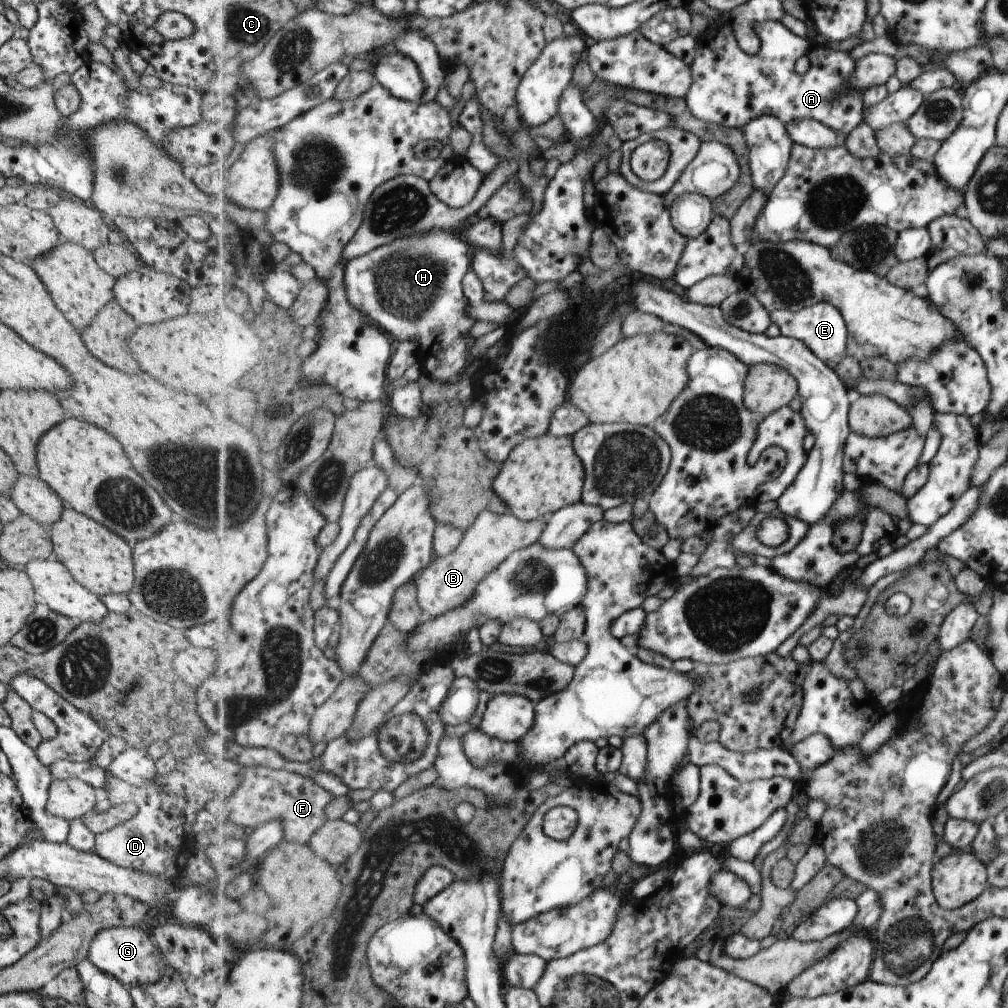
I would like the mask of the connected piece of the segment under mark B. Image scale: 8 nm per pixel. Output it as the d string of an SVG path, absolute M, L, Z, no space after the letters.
M481 512L473 526L465 530L464 539L457 550L444 557L435 557L427 568L415 576L418 601L425 617L434 619L469 602L477 594L479 584L487 575L495 571L515 551L539 542L547 526L548 518L522 521L512 512Z

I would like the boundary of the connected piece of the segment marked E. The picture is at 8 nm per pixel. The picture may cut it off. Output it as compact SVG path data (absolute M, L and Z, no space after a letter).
M823 302L813 307L807 307L801 311L787 309L773 310L771 313L772 323L777 325L781 335L792 337L805 342L807 347L821 360L840 362L847 355L847 342L849 342L848 327L845 318L839 308L833 304Z

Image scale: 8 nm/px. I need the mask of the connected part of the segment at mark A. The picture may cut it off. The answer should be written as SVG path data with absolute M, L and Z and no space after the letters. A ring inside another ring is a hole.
M781 21L761 22L761 24L757 24L757 26L755 26L755 30L757 30L759 40L761 40L761 50L759 50L759 54L747 54L747 52L744 52L739 45L735 32L733 32L733 28L729 28L729 26L725 26L725 24L721 22L711 22L711 28L706 28L704 30L703 35L699 38L700 49L698 50L695 62L693 62L693 65L691 66L693 85L685 99L688 102L690 112L696 118L730 128L743 129L747 126L747 124L749 124L749 122L751 122L751 120L753 120L753 118L763 116L763 114L771 114L772 116L779 117L784 124L797 122L797 120L817 120L818 122L825 124L825 126L829 126L831 130L841 132L841 134L845 135L849 135L851 132L856 131L856 129L864 123L864 93L859 92L859 90L857 90L857 88L849 82L849 80L851 80L851 76L853 76L853 72L857 72L857 60L851 56L850 52L843 52L839 50L835 51L828 48L826 45L815 44L812 39L801 38L801 36L797 36L795 32L791 32L789 28L786 28L785 24L782 24ZM803 56L809 58L810 67L805 74L799 74L795 64L797 64L797 60L799 60L799 58L803 58Z

